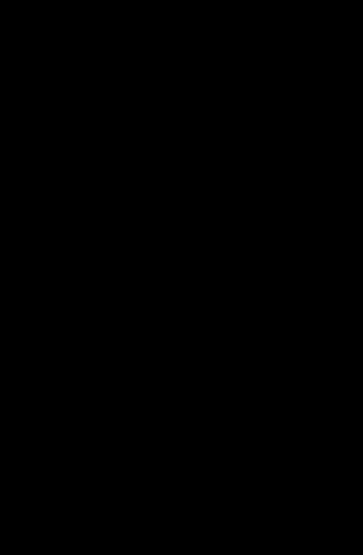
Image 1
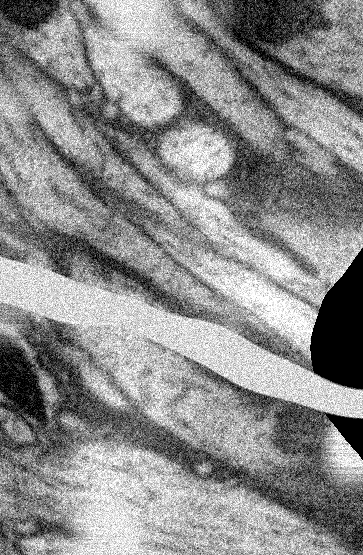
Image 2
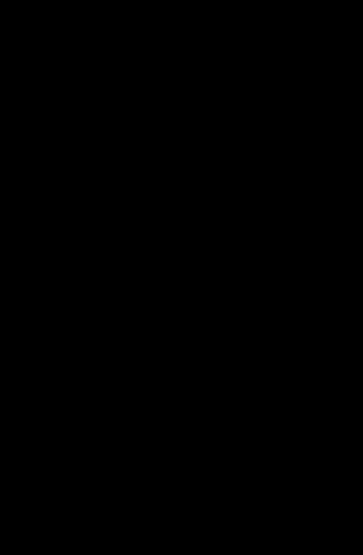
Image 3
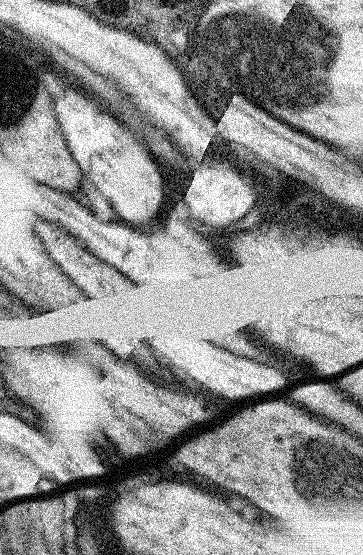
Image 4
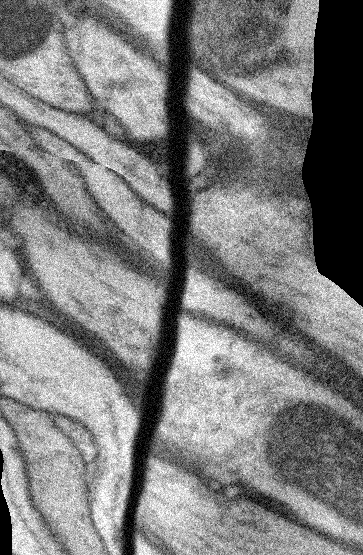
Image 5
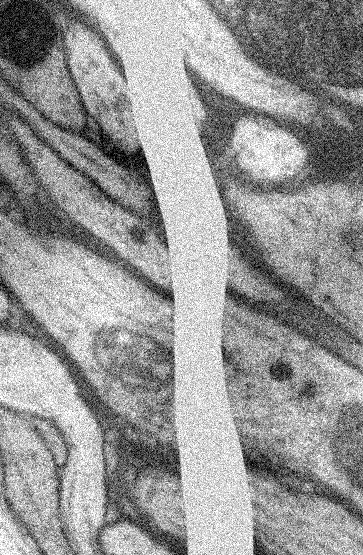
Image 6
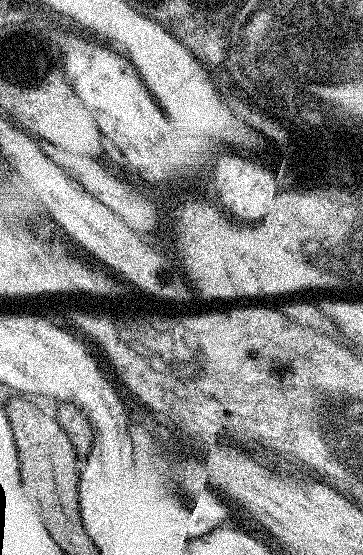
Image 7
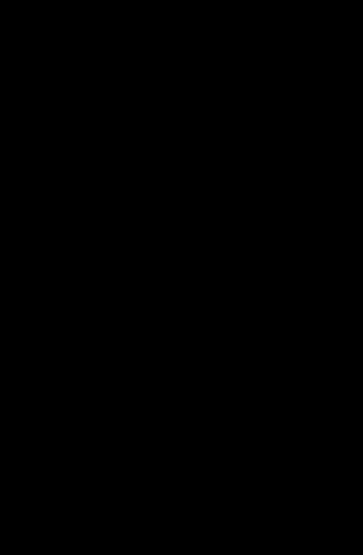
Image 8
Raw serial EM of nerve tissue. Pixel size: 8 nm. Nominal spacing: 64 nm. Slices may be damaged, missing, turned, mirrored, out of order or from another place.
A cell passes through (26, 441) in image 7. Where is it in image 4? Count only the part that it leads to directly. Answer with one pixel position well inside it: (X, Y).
(33, 508)

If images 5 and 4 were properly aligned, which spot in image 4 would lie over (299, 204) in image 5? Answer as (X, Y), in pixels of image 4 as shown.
(359, 239)

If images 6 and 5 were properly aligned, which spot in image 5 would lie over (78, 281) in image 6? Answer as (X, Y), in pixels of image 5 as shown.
(113, 279)

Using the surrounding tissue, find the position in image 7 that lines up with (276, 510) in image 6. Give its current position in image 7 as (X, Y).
(256, 480)

